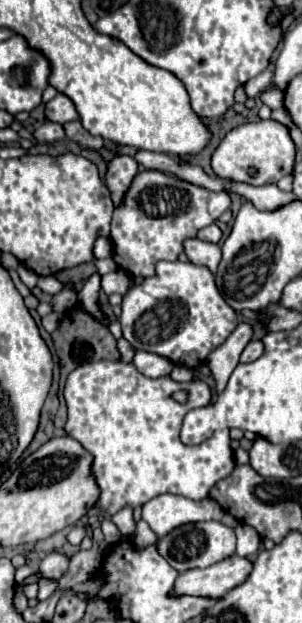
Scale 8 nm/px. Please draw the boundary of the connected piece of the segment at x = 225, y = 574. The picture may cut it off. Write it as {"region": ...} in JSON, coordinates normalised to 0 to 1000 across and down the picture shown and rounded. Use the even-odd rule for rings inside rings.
{"region":[[[775,889],[768,896],[742,896],[742,902],[715,902],[689,912],[603,918],[583,928],[576,953],[728,960],[755,947],[815,934],[828,918],[834,918],[834,902],[821,896]]]}

